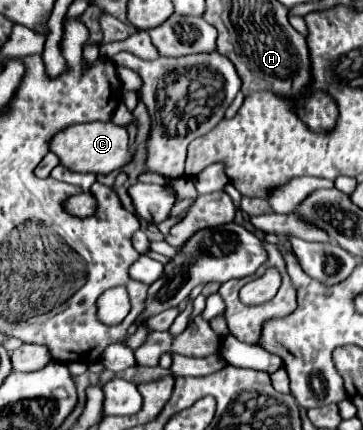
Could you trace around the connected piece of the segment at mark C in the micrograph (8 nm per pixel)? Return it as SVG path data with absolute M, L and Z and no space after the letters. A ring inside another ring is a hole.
M111 121L101 123L77 123L67 127L67 131L61 131L59 135L55 135L55 139L51 139L51 153L59 155L61 165L69 167L71 171L79 171L79 173L103 173L109 175L113 171L121 171L131 159L133 153L129 149L129 135L125 127L119 127Z

